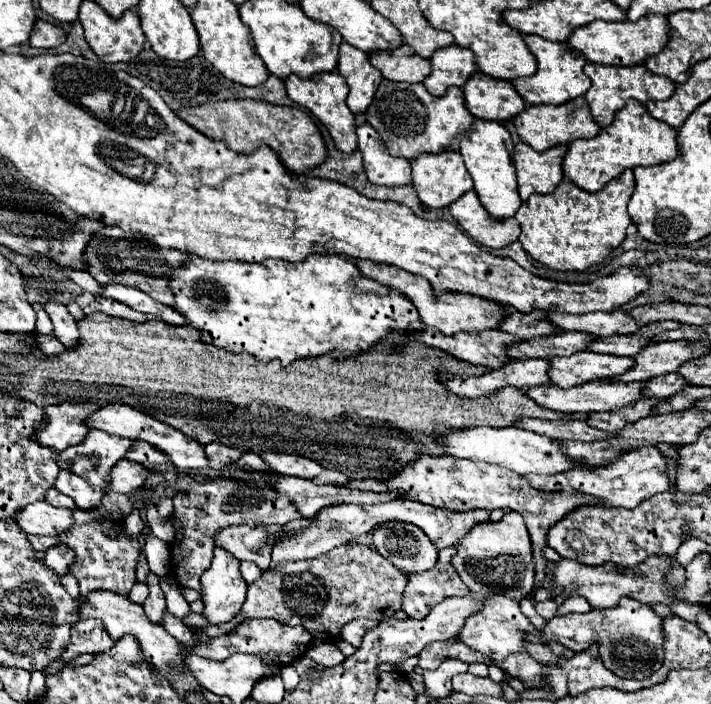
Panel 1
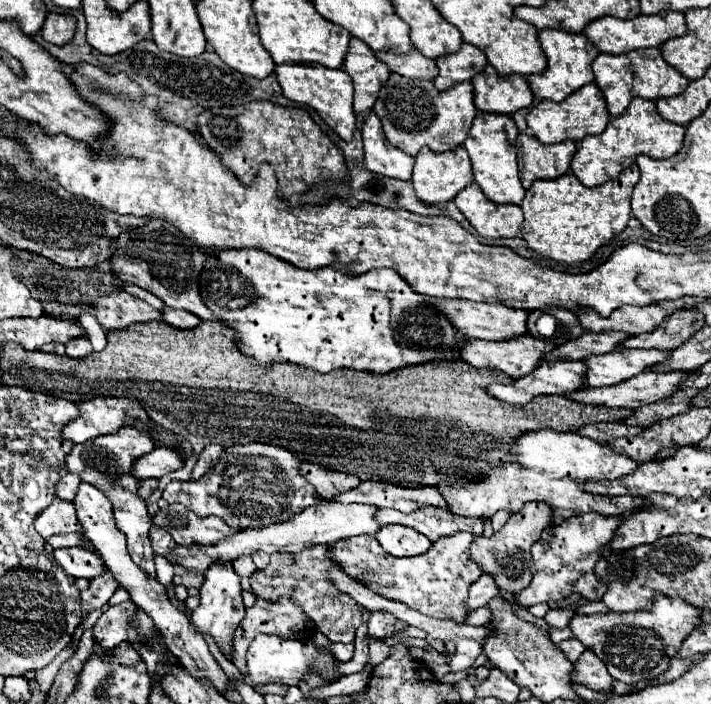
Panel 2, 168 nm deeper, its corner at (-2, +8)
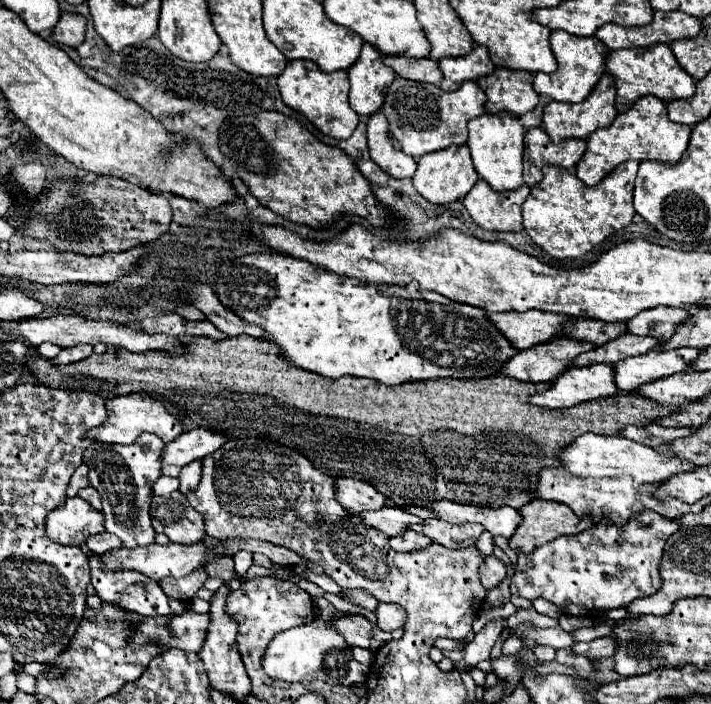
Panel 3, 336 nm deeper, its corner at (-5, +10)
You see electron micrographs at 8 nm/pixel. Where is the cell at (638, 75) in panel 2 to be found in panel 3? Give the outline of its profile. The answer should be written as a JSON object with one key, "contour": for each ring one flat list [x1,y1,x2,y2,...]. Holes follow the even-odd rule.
{"contour":[[657,43,651,47,635,47,635,49,621,49,611,51,605,59,605,71,613,75,617,99,615,107,617,111,627,111,633,107,633,103,643,95,655,95,661,101,673,101,673,99,687,99,695,93,695,79,681,69,677,59,673,57,673,51,665,43]]}

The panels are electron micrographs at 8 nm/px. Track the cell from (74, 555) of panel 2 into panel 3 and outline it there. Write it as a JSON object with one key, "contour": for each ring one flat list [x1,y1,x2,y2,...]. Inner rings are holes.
{"contour":[[91,553,87,557,87,561,89,561,89,569,91,569,91,583,97,591,97,595,101,597,101,601,119,605,121,609,127,609,127,611,135,611,143,617,157,617,157,615,171,615,173,613,169,607,169,599,163,593,163,589,159,587,159,583,149,581,149,577,143,577,137,571,131,571,131,573,129,571,115,571,115,573,105,571,101,557,95,553]]}

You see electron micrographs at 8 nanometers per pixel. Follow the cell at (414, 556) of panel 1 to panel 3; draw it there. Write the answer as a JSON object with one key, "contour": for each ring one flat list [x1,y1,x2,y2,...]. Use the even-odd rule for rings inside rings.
{"contour":[[403,531,401,535,395,535,395,537,389,537,389,545,391,549,395,551,413,551,413,549,423,549,431,543,431,539,423,533,415,533,415,531]]}

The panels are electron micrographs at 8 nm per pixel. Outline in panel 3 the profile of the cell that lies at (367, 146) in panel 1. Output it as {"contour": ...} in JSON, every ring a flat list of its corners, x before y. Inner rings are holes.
{"contour":[[381,111,373,113,367,123,367,141,371,159,391,177,405,179,415,173,415,159,401,151,401,145,391,137,387,119]]}

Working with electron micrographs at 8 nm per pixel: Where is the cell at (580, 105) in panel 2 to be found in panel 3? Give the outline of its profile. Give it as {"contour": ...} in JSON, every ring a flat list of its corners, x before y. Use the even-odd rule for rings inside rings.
{"contour":[[603,75,599,79,599,83,593,87,593,91,589,93,589,97,581,103,561,103,561,101,551,101,545,109,543,109,543,129,549,135,549,139,553,143,559,143,563,139,569,137,577,137,577,139,587,139,593,131,601,129,601,127,609,127,613,123,613,119,617,117,617,109,613,111,613,101,615,101,615,87,613,87,613,79,611,75]]}

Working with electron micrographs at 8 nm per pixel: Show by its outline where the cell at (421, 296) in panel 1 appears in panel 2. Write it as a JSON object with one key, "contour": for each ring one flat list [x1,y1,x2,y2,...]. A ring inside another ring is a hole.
{"contour":[[436,299,436,307,454,323,458,331,468,335,470,339,484,339,484,341,506,341,514,339,518,335,528,333,526,331,526,319,528,311,514,311,510,307,504,307,500,303,476,303,476,301,464,301,464,299]]}

